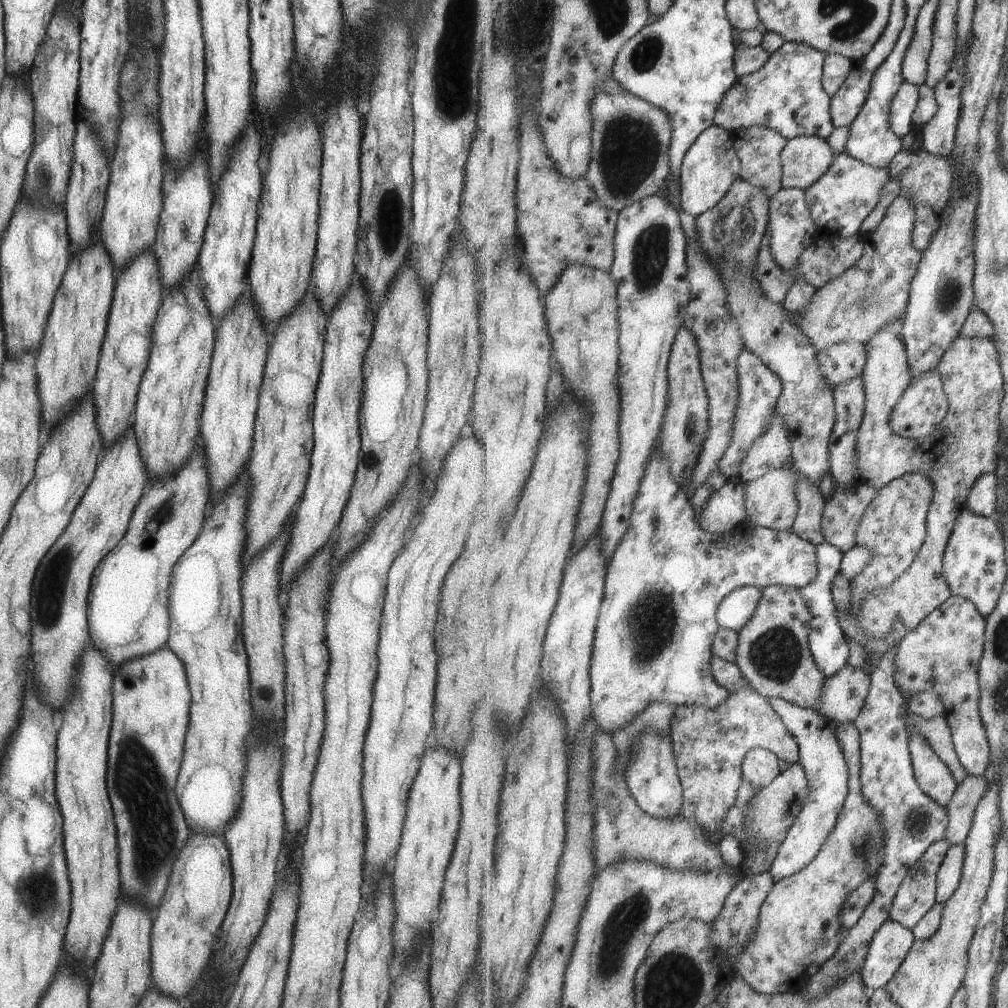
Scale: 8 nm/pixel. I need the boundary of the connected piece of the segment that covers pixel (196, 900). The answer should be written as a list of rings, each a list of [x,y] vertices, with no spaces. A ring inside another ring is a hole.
[[[191,832],[170,868],[167,886],[150,928],[150,980],[160,993],[177,1002],[184,1003],[187,1000],[195,980],[202,976],[202,971],[210,962],[218,928],[226,915],[231,893],[232,874],[228,848],[215,836]]]

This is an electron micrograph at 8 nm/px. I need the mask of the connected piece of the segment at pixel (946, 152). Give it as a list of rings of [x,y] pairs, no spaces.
[[[954,66],[935,88],[940,110],[922,132],[923,148],[934,155],[950,158],[952,156],[962,109],[963,85],[964,76]]]

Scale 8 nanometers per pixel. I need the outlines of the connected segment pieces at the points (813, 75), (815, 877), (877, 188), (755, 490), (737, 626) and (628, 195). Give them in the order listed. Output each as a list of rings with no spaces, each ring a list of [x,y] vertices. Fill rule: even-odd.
[[[786,41],[761,70],[738,77],[720,104],[714,124],[732,133],[742,128],[769,127],[787,141],[801,135],[826,139],[836,129],[832,121],[832,96],[822,84],[826,58],[815,47]]]
[[[847,723],[846,725],[837,725],[836,730],[837,736],[841,741],[844,755],[846,756],[846,760],[848,761],[848,771],[850,774],[850,779],[848,782],[848,798],[844,804],[844,811],[839,815],[836,827],[833,829],[831,835],[825,842],[824,847],[820,850],[820,854],[817,855],[817,858],[813,860],[811,864],[807,868],[804,868],[800,873],[796,875],[790,876],[788,879],[783,879],[779,881],[775,888],[769,893],[768,899],[765,900],[765,904],[761,907],[760,910],[760,925],[757,929],[756,935],[754,939],[750,942],[748,947],[744,950],[742,955],[738,957],[736,960],[736,968],[735,975],[740,976],[752,986],[753,990],[756,990],[758,993],[762,995],[782,995],[788,992],[797,992],[800,991],[803,987],[807,986],[807,982],[815,976],[820,969],[824,966],[825,963],[828,962],[829,959],[832,959],[840,950],[840,944],[843,940],[843,936],[845,936],[846,931],[843,928],[843,920],[841,920],[841,914],[843,914],[844,904],[847,903],[847,898],[851,893],[857,890],[860,887],[861,883],[864,883],[866,880],[871,878],[875,879],[877,871],[883,867],[884,864],[884,846],[885,846],[885,838],[884,838],[884,824],[883,820],[878,815],[876,809],[872,807],[872,805],[865,800],[862,792],[862,752],[860,747],[860,732],[855,723]]]
[[[847,152],[837,155],[831,168],[806,190],[818,234],[843,240],[861,236],[863,223],[879,204],[881,191],[884,184],[889,182],[889,176],[888,169],[866,165]]]
[[[793,468],[775,469],[745,485],[746,516],[752,528],[765,527],[774,531],[791,531],[796,523],[799,504],[796,500],[796,472]]]
[[[747,585],[731,592],[718,608],[718,623],[738,633],[756,614],[757,605],[763,596],[763,589]]]
[[[608,74],[608,79],[600,84],[596,98],[592,102],[592,162],[585,176],[592,186],[598,200],[605,208],[621,212],[624,208],[633,206],[647,197],[661,193],[666,185],[665,178],[669,176],[669,148],[671,148],[671,120],[665,109],[645,101],[641,97],[626,91],[614,77]]]

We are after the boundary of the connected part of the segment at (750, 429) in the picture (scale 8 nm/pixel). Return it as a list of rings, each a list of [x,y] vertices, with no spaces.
[[[745,348],[737,359],[737,370],[740,373],[740,399],[738,409],[736,410],[736,427],[731,446],[725,453],[724,459],[721,460],[719,468],[713,472],[709,480],[696,490],[692,505],[698,511],[707,504],[707,500],[711,498],[713,492],[717,492],[719,488],[723,488],[727,482],[739,482],[740,464],[748,454],[748,448],[764,435],[768,430],[768,424],[771,422],[773,413],[778,405],[778,400],[783,394],[783,384],[781,377],[773,372],[752,350]]]

